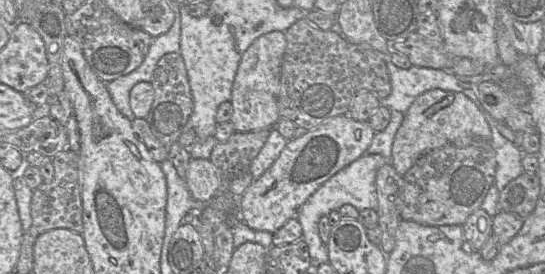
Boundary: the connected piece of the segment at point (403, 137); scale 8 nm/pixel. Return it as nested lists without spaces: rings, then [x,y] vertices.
[[[432,89],[418,96],[398,128],[392,145],[391,164],[400,176],[425,153],[451,144],[466,147],[474,140],[491,140],[491,129],[476,104],[465,94]]]

